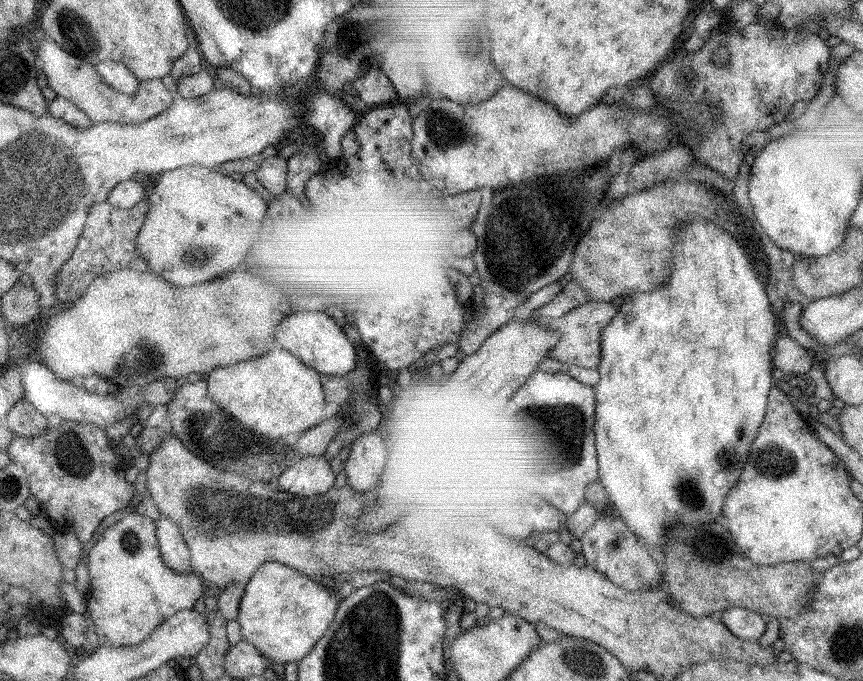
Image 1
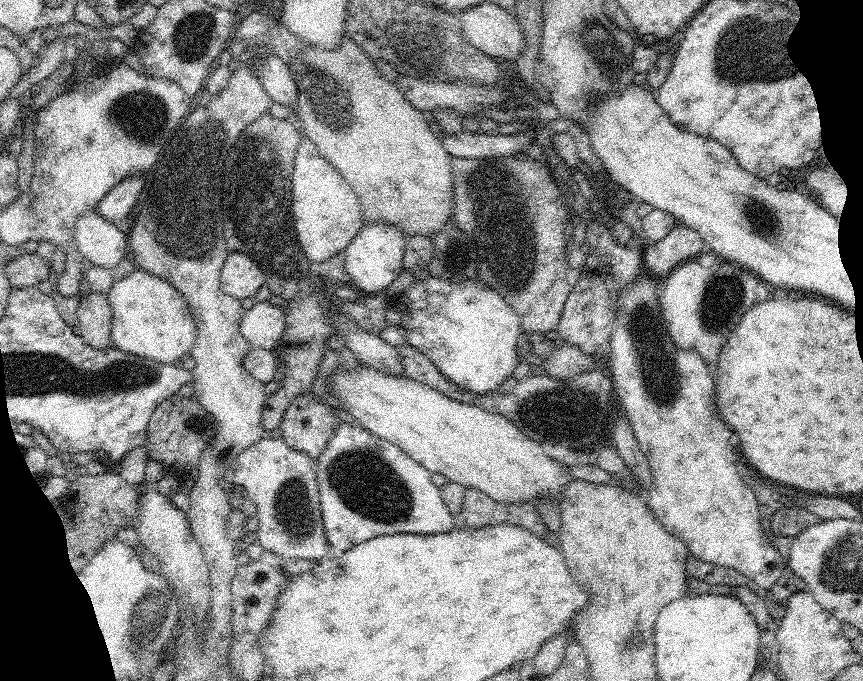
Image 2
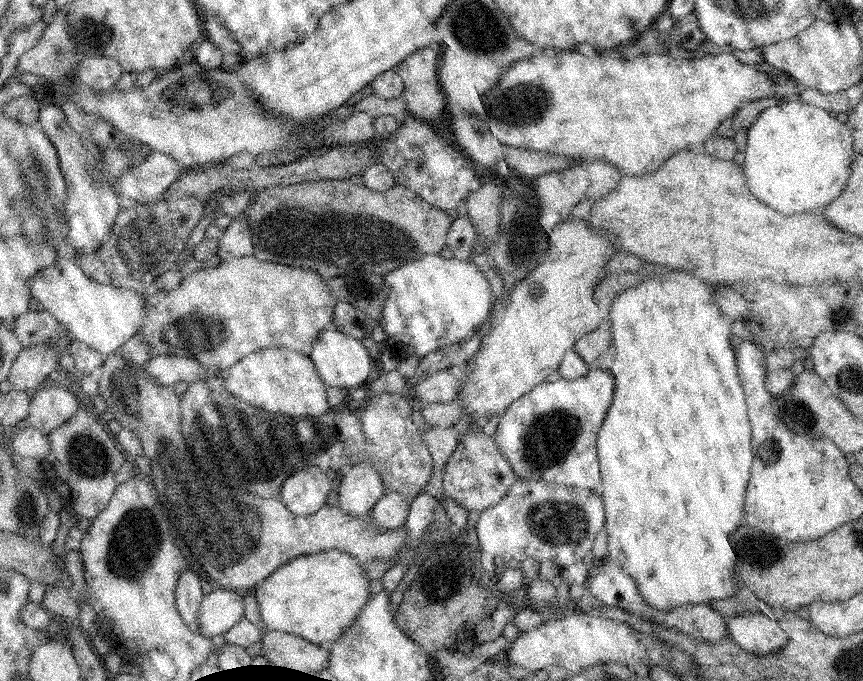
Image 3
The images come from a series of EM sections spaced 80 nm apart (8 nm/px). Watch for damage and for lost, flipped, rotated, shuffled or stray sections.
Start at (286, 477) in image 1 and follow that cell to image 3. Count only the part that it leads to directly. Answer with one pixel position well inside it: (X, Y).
(305, 493)

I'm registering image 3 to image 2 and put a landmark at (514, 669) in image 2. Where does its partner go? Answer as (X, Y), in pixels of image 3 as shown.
(745, 349)

